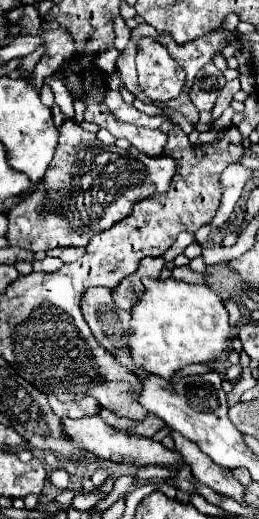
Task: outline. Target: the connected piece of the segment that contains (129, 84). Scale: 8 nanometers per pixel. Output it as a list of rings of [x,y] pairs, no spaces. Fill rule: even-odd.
[[[131,45],[129,49],[125,49],[123,55],[117,59],[117,71],[119,71],[119,75],[121,75],[123,83],[125,83],[125,87],[127,87],[137,99],[141,99],[143,103],[153,103],[153,101],[149,101],[149,99],[145,97],[145,93],[141,93],[141,89],[139,89],[137,71],[135,71],[135,53],[137,53],[135,45]]]

